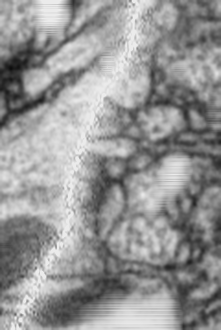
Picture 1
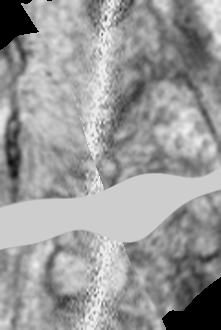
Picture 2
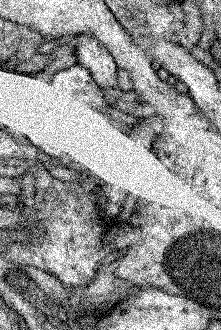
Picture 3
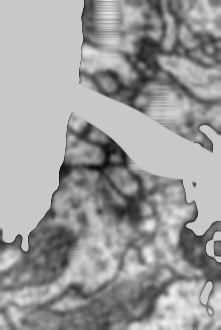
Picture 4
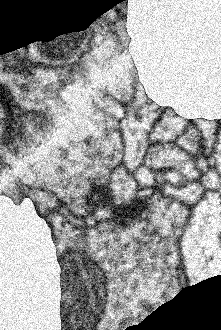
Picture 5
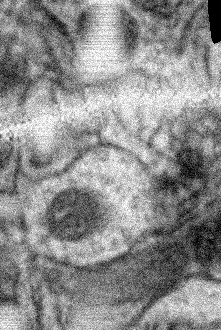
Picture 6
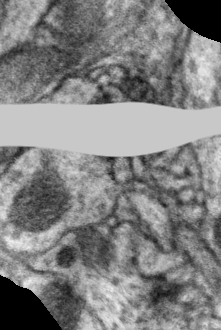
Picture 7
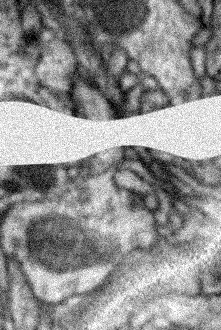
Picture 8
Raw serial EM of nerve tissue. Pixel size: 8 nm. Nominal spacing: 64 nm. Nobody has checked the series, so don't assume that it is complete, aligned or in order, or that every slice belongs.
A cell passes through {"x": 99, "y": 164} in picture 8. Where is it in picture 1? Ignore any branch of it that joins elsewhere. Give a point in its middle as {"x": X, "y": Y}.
{"x": 129, "y": 91}

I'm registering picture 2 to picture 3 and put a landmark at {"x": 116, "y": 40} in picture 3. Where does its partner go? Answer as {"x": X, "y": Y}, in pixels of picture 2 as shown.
{"x": 35, "y": 263}

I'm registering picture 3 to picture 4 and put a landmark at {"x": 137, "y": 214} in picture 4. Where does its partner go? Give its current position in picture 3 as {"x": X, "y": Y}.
{"x": 130, "y": 224}

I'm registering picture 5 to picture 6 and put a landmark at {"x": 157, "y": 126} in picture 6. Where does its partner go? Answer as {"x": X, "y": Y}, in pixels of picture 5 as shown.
{"x": 156, "y": 169}

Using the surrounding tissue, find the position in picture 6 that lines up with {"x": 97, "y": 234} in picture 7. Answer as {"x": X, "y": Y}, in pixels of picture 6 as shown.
{"x": 75, "y": 143}

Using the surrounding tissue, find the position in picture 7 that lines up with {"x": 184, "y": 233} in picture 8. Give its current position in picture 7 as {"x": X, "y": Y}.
{"x": 110, "y": 61}

